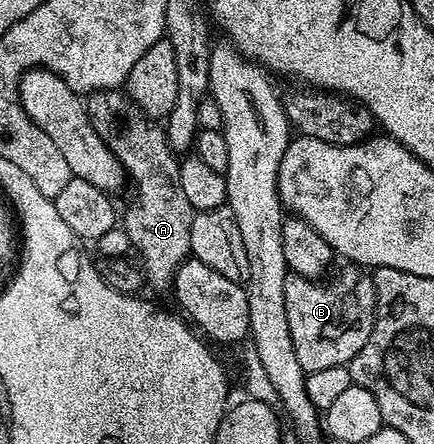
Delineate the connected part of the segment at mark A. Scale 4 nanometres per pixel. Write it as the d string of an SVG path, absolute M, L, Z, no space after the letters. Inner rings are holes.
M122 89L96 90L86 99L85 109L97 136L105 140L107 147L117 156L117 160L123 166L124 175L135 181L135 191L131 194L131 203L127 211L122 211L121 226L127 231L134 253L139 253L138 261L146 285L155 290L170 291L175 285L175 273L177 268L191 254L189 244L189 228L193 228L193 220L197 211L189 204L185 197L185 191L181 188L181 176L179 175L180 159L176 151L167 143L167 131L158 121L152 120L143 113L143 109L127 97Z

